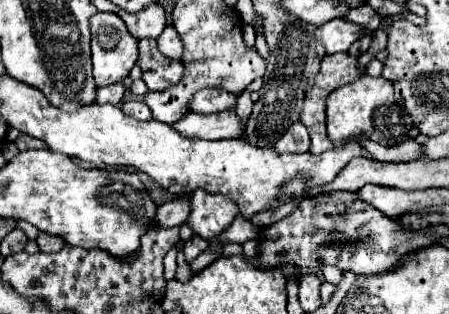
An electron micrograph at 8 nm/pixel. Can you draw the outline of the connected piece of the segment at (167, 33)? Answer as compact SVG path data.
M167 26L163 30L163 34L157 38L157 44L159 44L159 50L163 56L173 58L173 60L181 60L183 46L181 46L181 38L173 26Z

